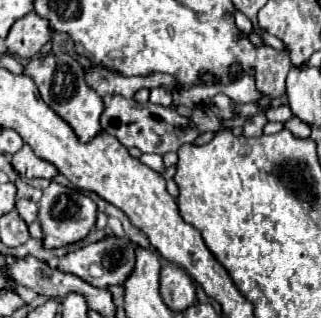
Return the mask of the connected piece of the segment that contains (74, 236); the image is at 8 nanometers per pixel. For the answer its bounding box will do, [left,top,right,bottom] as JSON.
[37,183,97,249]

